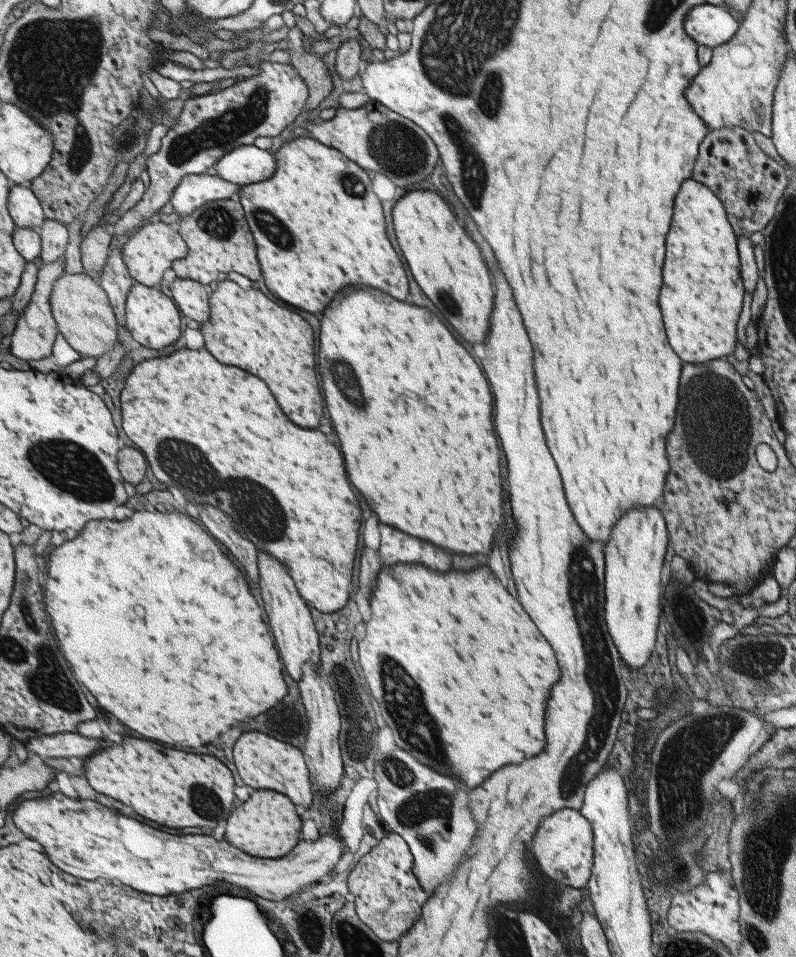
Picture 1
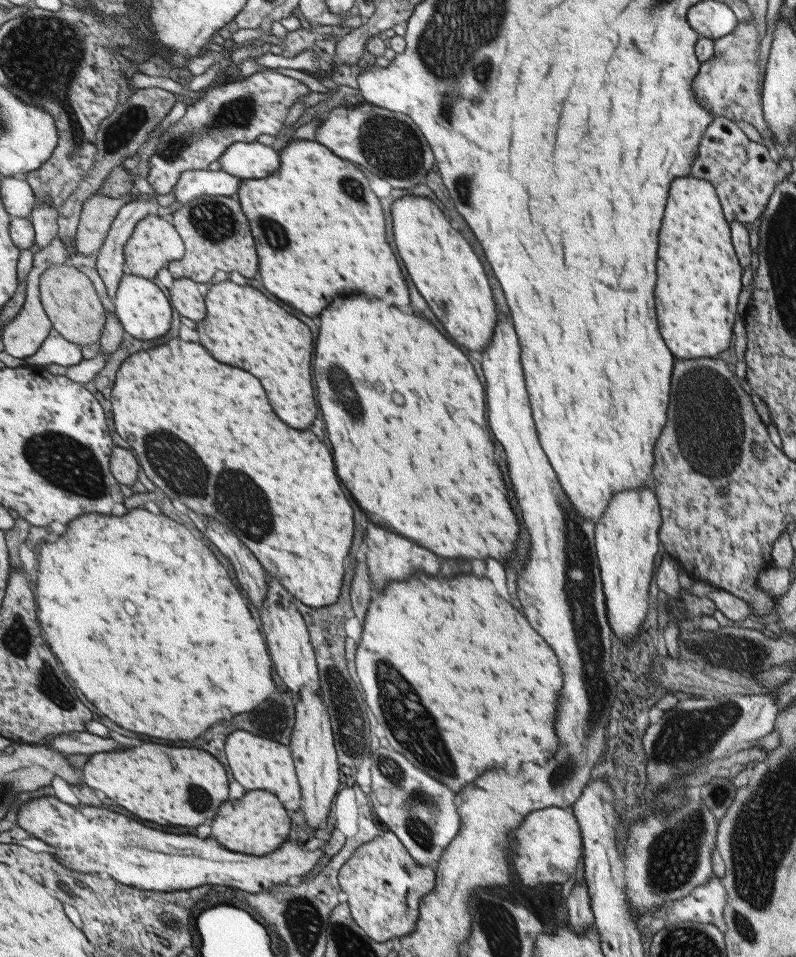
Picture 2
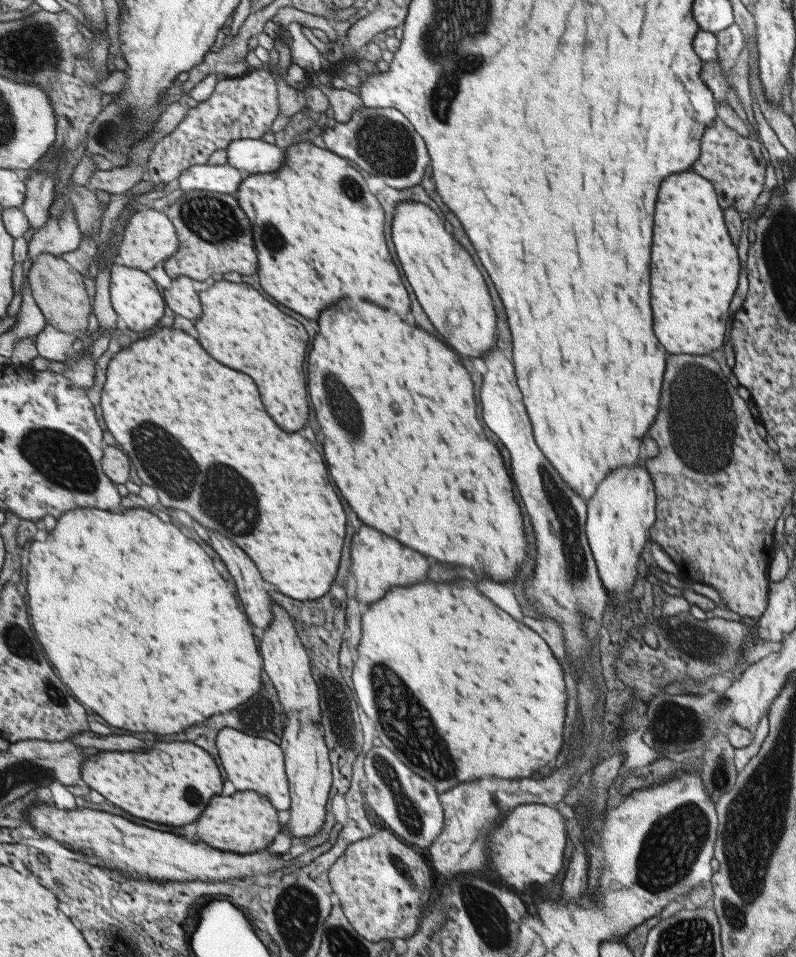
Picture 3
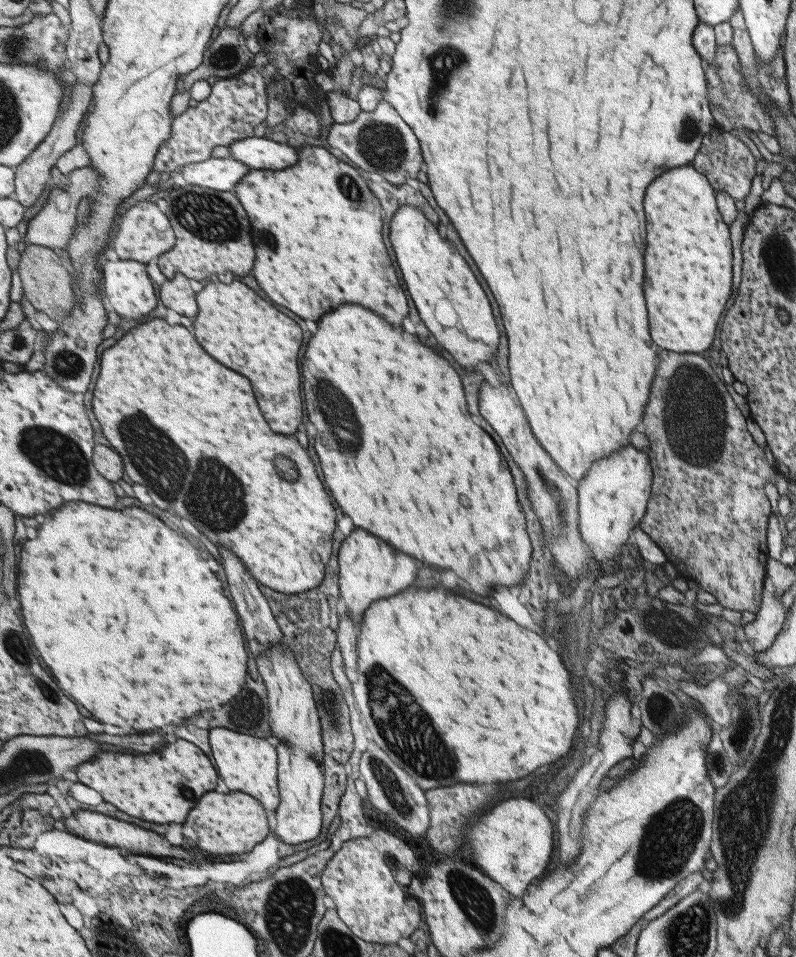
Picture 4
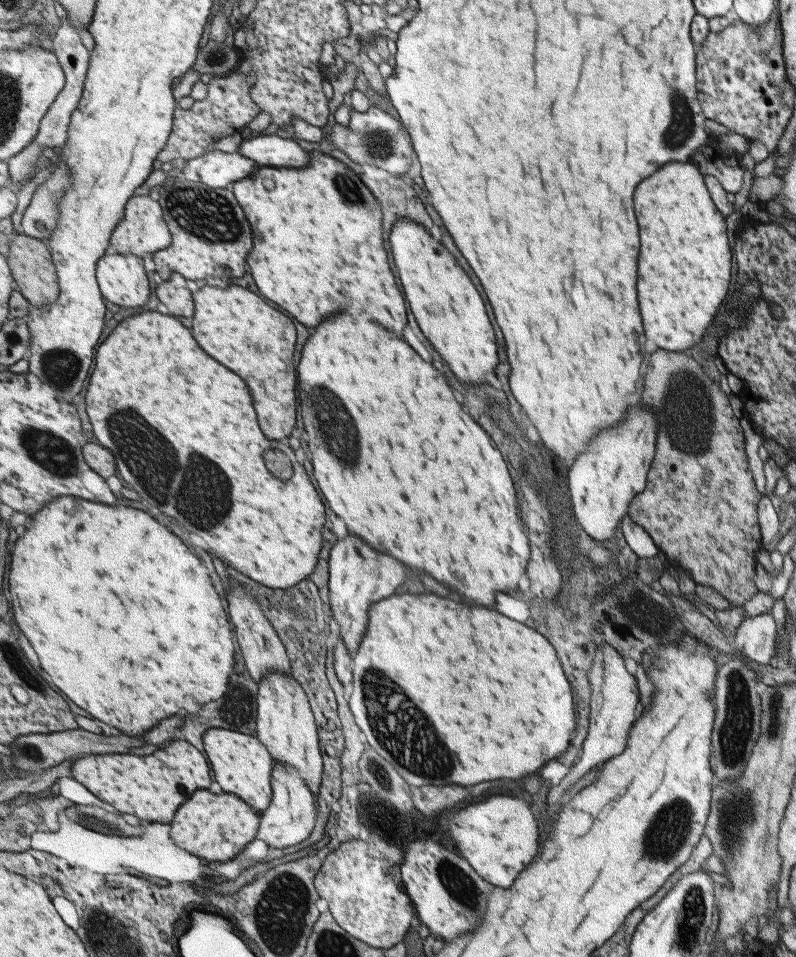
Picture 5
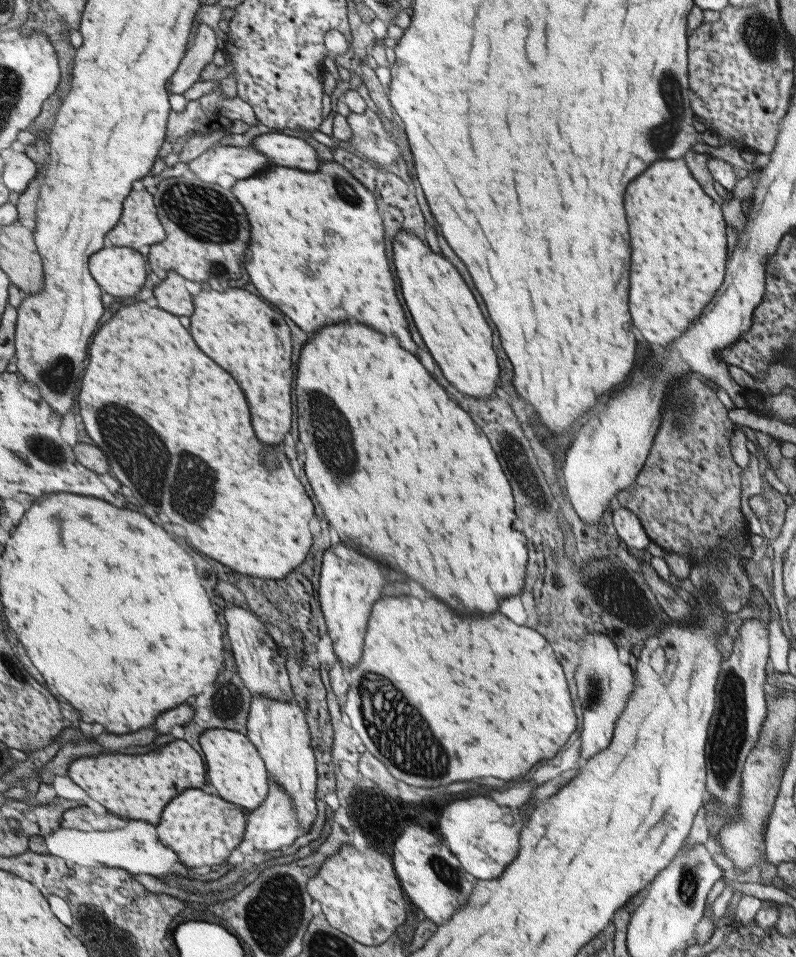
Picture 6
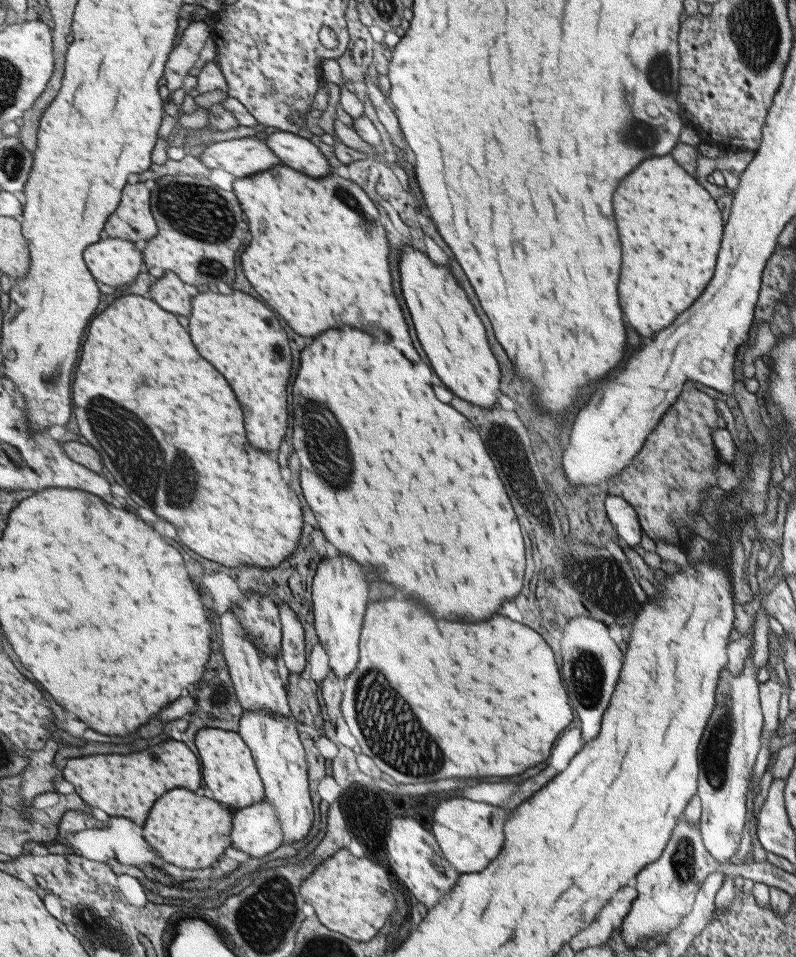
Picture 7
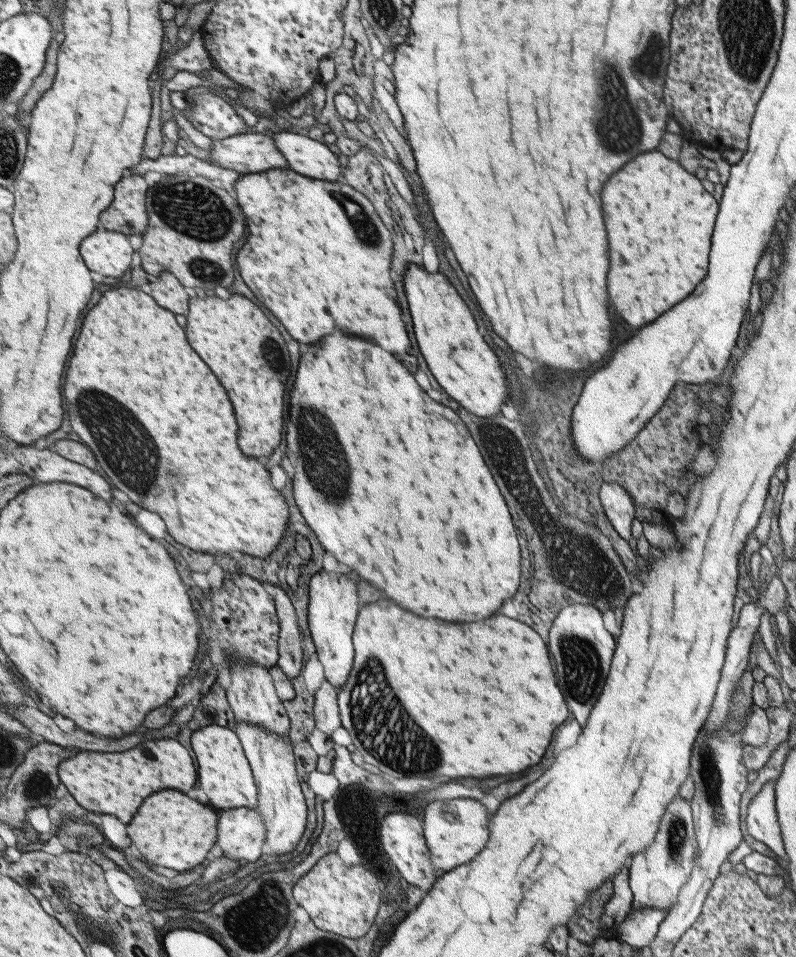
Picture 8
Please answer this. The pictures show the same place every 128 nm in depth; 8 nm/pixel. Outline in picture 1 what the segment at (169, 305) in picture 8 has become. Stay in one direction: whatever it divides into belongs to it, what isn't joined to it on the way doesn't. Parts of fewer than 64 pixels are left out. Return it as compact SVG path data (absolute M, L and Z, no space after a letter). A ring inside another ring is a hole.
M177 276L169 289L185 318L207 324L207 320L211 318L211 306L209 306L209 290L203 283Z

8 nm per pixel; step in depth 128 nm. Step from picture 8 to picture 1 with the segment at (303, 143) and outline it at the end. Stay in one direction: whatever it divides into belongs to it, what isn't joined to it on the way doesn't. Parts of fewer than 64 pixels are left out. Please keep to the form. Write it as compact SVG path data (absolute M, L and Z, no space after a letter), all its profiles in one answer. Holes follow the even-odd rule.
M245 144L219 159L215 169L218 176L243 187L273 178L277 160L269 149L263 150L252 144Z

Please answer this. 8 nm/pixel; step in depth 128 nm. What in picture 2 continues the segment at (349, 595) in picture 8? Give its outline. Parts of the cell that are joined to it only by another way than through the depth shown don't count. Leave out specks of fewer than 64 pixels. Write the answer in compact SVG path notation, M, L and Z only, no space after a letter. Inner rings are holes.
M373 524L367 526L367 542L365 542L367 550L365 553L365 562L367 563L367 572L372 584L373 592L382 589L389 578L391 580L401 580L407 578L411 574L411 570L421 570L427 574L435 574L439 570L439 558L435 554L431 554L429 550L417 546L411 540L405 540L401 536L395 536L383 528L377 528Z

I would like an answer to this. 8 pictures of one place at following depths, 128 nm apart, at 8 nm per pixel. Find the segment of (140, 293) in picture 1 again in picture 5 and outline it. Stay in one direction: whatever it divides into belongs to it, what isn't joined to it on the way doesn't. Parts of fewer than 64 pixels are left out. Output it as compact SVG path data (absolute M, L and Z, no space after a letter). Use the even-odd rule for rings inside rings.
M114 253L98 262L98 281L103 296L124 308L139 308L149 302L151 288L141 256Z

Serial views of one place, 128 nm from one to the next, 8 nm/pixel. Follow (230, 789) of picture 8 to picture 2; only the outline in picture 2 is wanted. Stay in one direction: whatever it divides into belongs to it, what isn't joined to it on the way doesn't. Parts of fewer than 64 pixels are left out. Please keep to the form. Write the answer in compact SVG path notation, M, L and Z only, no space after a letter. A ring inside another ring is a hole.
M233 732L227 740L227 756L231 760L233 776L237 782L250 790L274 792L287 809L298 811L302 808L302 784L299 782L294 752L289 745L276 740L267 740L251 732Z

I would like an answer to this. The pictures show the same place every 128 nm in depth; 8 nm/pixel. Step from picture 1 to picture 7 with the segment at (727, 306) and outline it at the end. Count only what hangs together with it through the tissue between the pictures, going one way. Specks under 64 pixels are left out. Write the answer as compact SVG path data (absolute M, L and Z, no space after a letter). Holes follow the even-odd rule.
M670 154L639 164L623 180L619 196L615 196L615 212L619 212L619 232L623 232L623 252L627 252L627 268L623 268L623 308L627 308L627 324L649 340L689 308L711 280L723 230L721 212L715 200L683 168L675 166Z

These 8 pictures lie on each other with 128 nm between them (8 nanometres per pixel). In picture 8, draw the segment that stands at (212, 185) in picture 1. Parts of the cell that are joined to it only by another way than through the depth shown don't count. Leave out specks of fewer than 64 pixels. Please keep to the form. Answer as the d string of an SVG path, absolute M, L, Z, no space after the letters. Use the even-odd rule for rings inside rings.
M244 133L213 141L211 161L241 175L265 172L271 168L289 168L285 155L274 138L262 133Z

